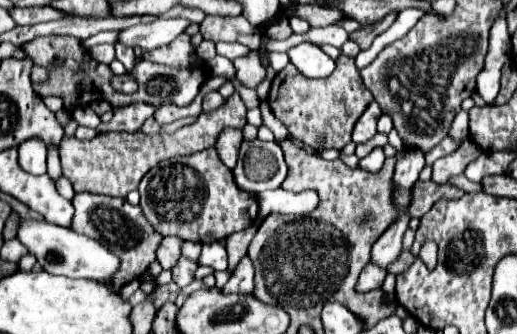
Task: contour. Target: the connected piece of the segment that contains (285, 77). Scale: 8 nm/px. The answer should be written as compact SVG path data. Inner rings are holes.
M340 56L336 60L336 68L328 78L306 78L298 74L294 64L288 64L280 74L276 74L268 104L274 116L288 128L288 134L300 140L306 148L310 146L334 146L342 148L352 140L352 128L356 120L362 116L362 110L372 102L372 94L362 86L362 78L358 78L358 70L354 66L354 58Z

